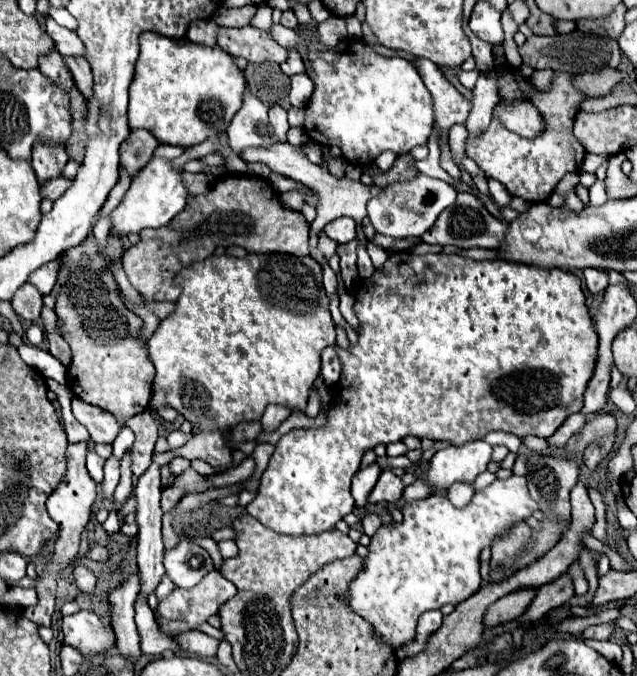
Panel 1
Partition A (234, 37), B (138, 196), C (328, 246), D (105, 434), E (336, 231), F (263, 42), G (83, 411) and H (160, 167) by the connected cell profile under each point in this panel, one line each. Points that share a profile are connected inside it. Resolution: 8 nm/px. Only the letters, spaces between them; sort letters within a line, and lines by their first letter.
A F
B H
C
D G
E

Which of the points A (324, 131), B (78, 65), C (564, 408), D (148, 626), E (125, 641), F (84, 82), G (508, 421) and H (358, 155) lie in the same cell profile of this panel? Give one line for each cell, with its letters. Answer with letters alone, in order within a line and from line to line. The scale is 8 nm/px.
A H
B F
C G
D
E

